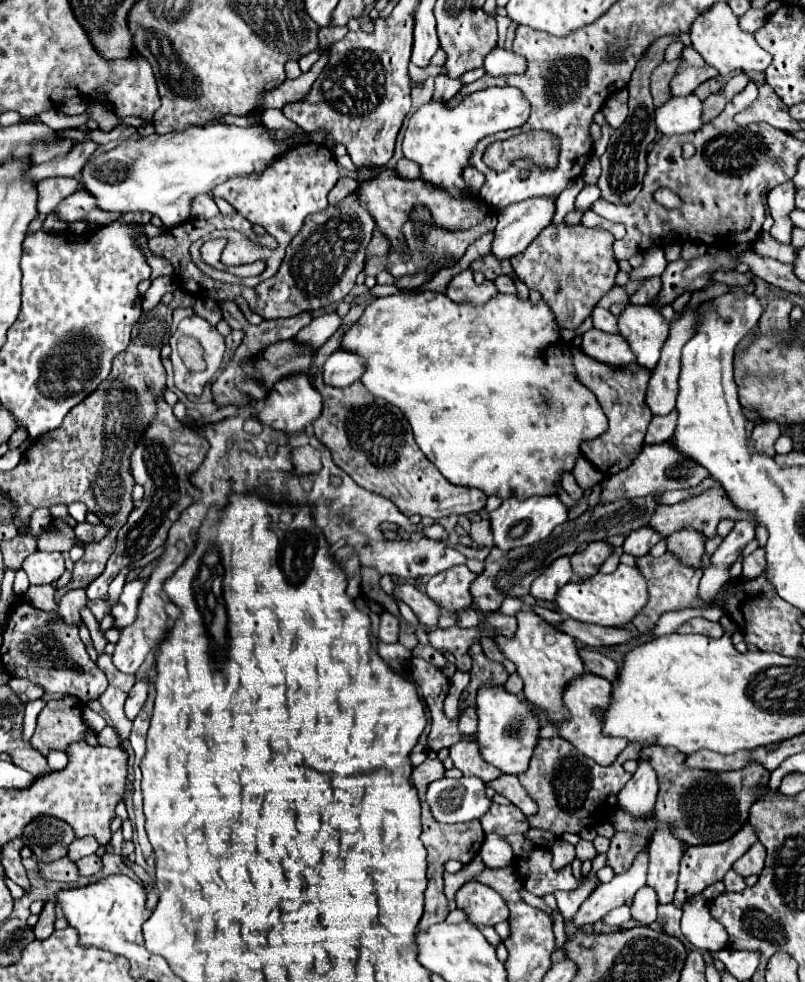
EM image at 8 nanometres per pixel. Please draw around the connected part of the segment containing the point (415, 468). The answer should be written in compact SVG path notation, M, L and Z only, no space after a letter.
M322 368L314 374L314 386L324 398L320 418L312 422L316 438L332 452L336 466L340 466L362 488L386 496L406 516L430 516L434 520L446 516L472 514L484 508L486 494L450 484L436 470L434 464L418 450L414 434L406 416L382 398L374 398L362 382L354 382L346 390L326 386L322 382Z

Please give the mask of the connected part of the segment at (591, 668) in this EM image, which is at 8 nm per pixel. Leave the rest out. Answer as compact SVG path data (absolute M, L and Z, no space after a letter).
M582 648L582 650L580 650L580 656L582 656L582 660L584 660L584 664L586 664L586 670L588 670L590 674L602 676L602 678L606 678L608 682L616 682L616 678L618 678L618 666L616 666L614 660L606 658L606 656L602 656L602 654L590 650L590 648Z

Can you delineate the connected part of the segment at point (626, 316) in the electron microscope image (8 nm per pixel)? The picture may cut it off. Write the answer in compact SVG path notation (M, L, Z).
M630 304L618 316L618 328L634 350L636 362L646 370L654 370L660 350L668 338L668 322L662 318L662 314L648 304Z

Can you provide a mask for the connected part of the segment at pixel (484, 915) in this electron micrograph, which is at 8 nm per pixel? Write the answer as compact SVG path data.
M474 880L458 890L456 906L468 916L472 924L478 926L496 926L498 922L508 920L508 906L502 896Z

